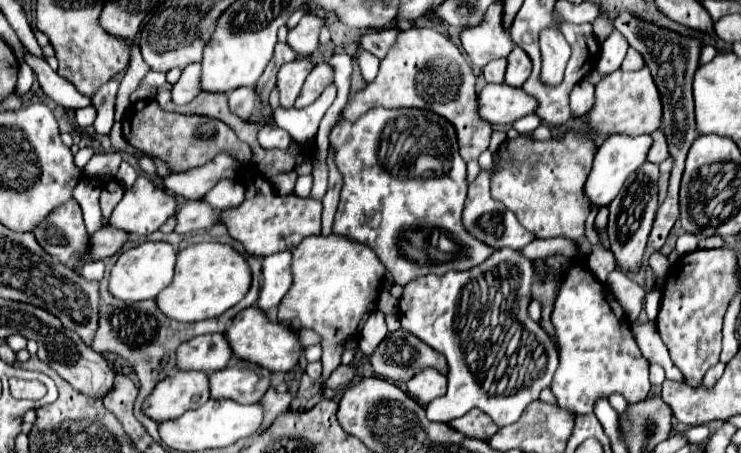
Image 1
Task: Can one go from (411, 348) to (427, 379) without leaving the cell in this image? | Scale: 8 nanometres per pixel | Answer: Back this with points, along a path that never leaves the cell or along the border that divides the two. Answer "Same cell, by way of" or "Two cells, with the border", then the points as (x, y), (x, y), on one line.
Two cells, with the border (407, 383), (416, 374), (419, 374), (422, 370), (425, 370), (426, 368), (433, 368), (434, 370), (440, 372), (440, 374), (447, 375)

